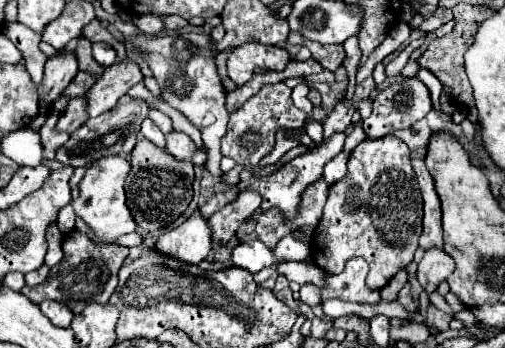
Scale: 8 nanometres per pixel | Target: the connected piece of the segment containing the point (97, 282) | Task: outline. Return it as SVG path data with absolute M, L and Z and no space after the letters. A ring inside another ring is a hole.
M75 231L69 235L71 239L63 241L63 259L51 267L51 273L45 283L37 287L25 287L23 295L27 295L33 303L41 303L45 299L59 301L67 305L73 315L81 315L89 303L107 303L111 293L117 287L117 271L123 265L129 249L121 245L95 245L87 235Z

